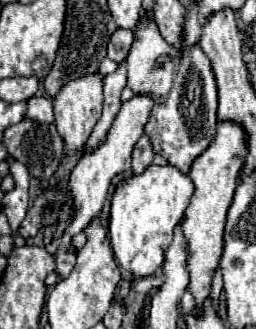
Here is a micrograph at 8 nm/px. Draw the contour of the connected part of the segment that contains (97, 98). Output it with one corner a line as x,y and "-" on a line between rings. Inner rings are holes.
91,74
79,80
71,80
61,88
61,92
55,96
55,126
59,136
63,138
67,146
67,156
73,156
75,152
83,150
95,124
101,118
103,108
103,80
99,74

